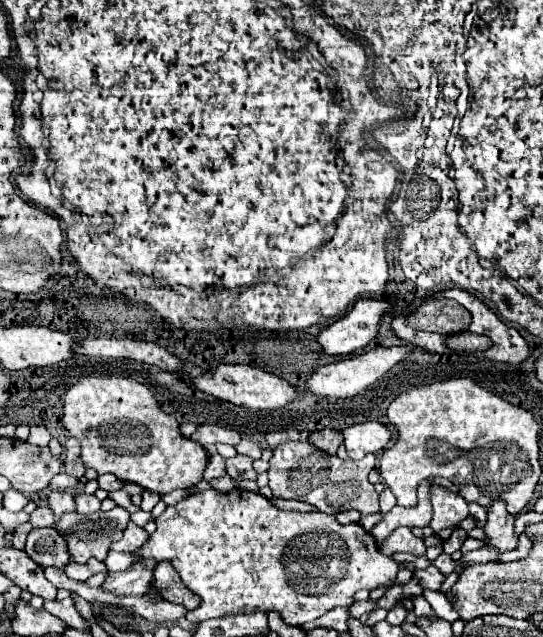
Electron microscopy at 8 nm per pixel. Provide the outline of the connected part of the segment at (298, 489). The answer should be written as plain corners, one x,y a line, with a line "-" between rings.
288,441
274,449
274,455
270,459
270,469
268,469
268,479
270,479
270,489
274,497
280,499
296,499
314,505
318,511
326,515
336,515
340,511
356,509
362,513
362,517
378,513
378,493
374,485
368,481
368,473
374,469
376,457
366,455
360,461
352,459
338,459
336,455
326,455
318,447
302,441

